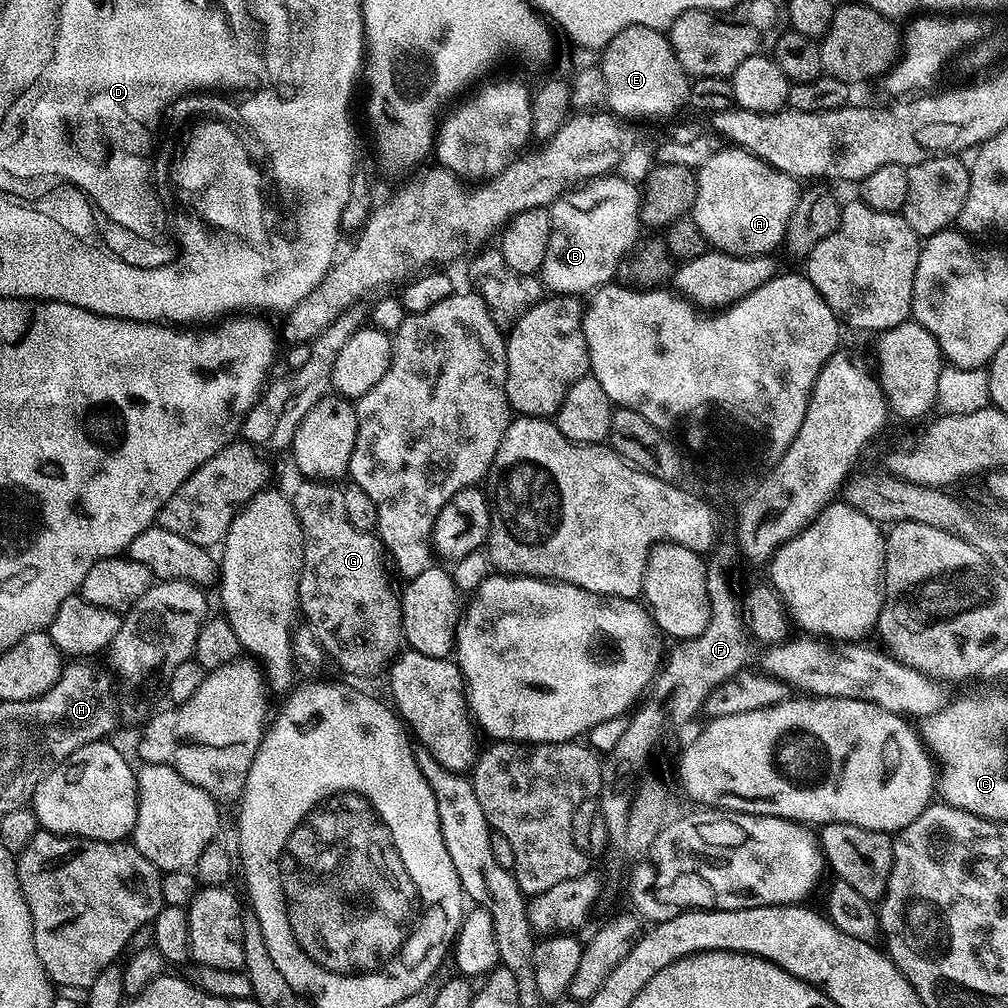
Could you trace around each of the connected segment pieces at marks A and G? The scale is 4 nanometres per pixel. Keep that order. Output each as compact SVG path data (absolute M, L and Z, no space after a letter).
M724 146L696 172L696 197L690 218L715 251L730 256L766 256L783 245L786 222L790 222L790 214L794 214L794 206L798 206L801 191L796 177L770 166L742 148Z
M307 478L299 482L301 484L290 492L292 508L302 526L304 539L299 611L308 619L305 620L306 626L313 632L313 638L329 661L333 660L342 671L352 676L376 676L380 671L381 675L400 655L405 643L400 596L388 581L389 565L386 563L384 546L372 532L363 532L350 524L346 518L342 491L335 483Z

